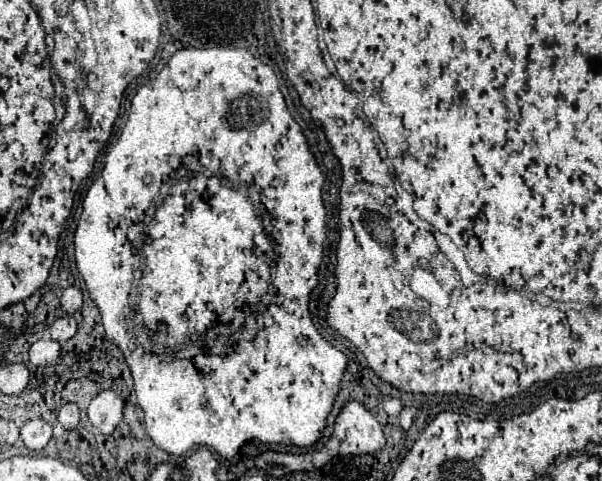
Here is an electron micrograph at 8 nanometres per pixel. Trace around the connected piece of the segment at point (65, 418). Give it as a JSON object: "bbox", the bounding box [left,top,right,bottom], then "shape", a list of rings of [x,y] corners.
{"bbox":[58,404,80,430],"shape":[[[66,404],[60,408],[58,412],[58,422],[66,428],[66,430],[74,430],[76,424],[80,420],[80,412],[78,412],[78,406],[76,404]]]}

